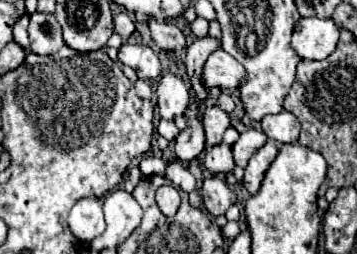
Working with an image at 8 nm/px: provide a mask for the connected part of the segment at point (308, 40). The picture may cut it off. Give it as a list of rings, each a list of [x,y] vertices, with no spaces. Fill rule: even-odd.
[[[302,17],[292,35],[292,47],[302,59],[326,59],[338,45],[340,29],[332,19]]]

